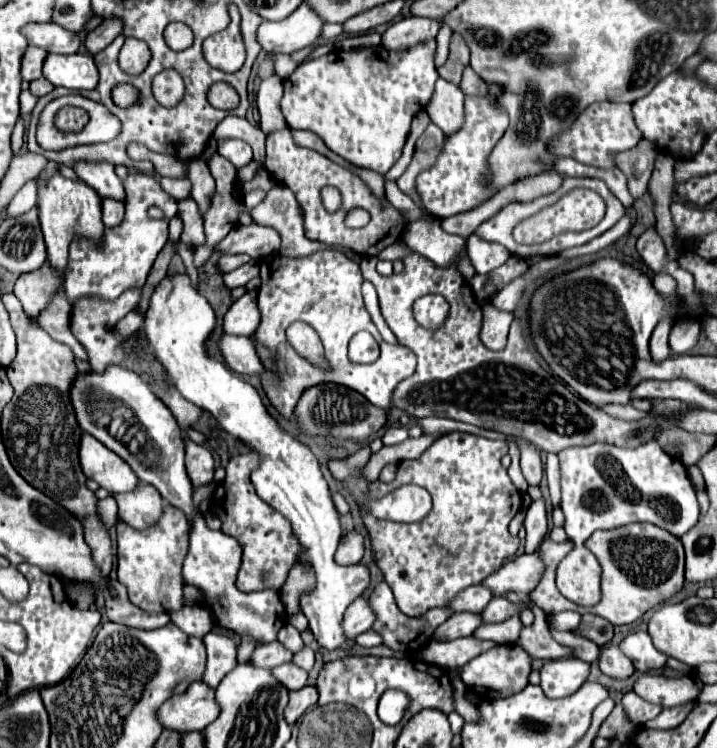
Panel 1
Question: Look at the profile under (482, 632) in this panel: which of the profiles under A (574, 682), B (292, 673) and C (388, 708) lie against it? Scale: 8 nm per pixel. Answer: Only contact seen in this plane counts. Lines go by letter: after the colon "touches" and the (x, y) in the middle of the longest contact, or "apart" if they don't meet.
A: apart
B: apart
C: apart

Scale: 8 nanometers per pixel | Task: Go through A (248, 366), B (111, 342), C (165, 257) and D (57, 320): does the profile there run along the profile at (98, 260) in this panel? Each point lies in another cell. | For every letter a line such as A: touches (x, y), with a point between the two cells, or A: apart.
A: apart
B: touches (107, 299)
C: touches (153, 263)
D: touches (65, 295)

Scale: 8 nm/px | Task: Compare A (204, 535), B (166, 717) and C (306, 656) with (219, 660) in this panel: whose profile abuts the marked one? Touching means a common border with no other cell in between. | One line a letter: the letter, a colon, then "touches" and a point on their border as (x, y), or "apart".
A: touches (227, 630)
B: touches (207, 685)
C: apart

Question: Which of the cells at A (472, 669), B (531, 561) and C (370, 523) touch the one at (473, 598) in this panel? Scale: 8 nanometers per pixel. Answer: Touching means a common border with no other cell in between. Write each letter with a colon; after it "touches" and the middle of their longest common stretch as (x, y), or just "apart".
A: apart
B: touches (488, 589)
C: touches (461, 591)

